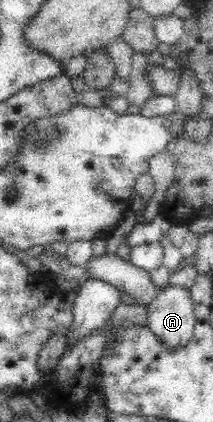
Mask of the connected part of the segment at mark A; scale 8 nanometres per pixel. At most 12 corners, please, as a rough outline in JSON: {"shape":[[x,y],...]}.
{"shape":[[171,284],[147,307],[165,347],[186,348],[197,317],[190,291]]}

